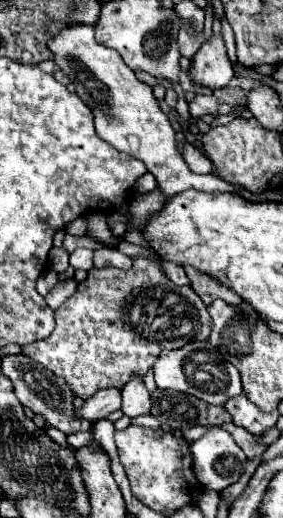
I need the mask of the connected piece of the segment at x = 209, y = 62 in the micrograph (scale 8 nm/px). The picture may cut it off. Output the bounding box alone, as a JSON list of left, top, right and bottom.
[188,36,234,90]

